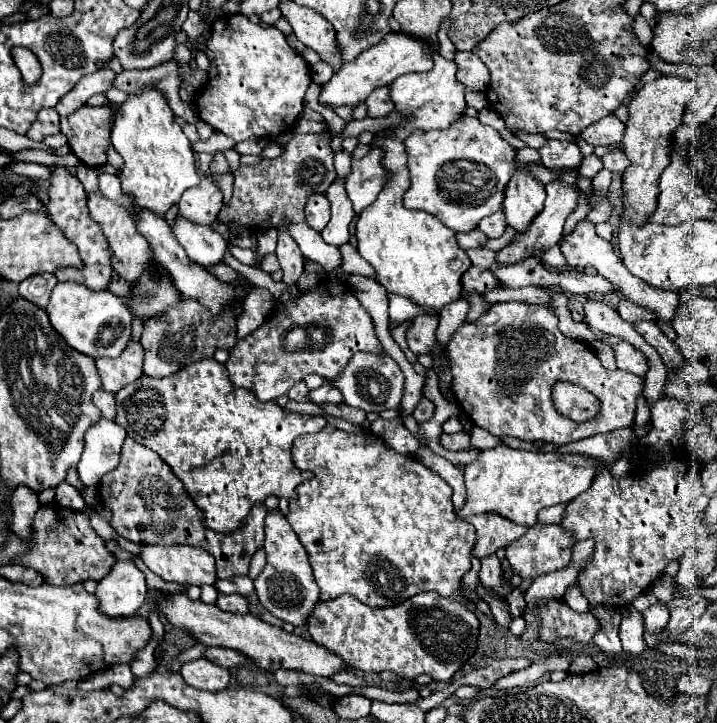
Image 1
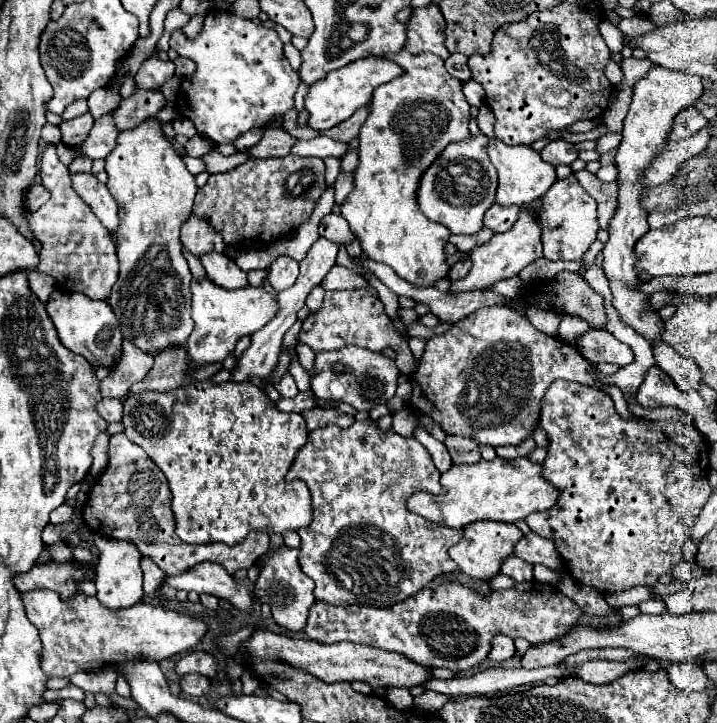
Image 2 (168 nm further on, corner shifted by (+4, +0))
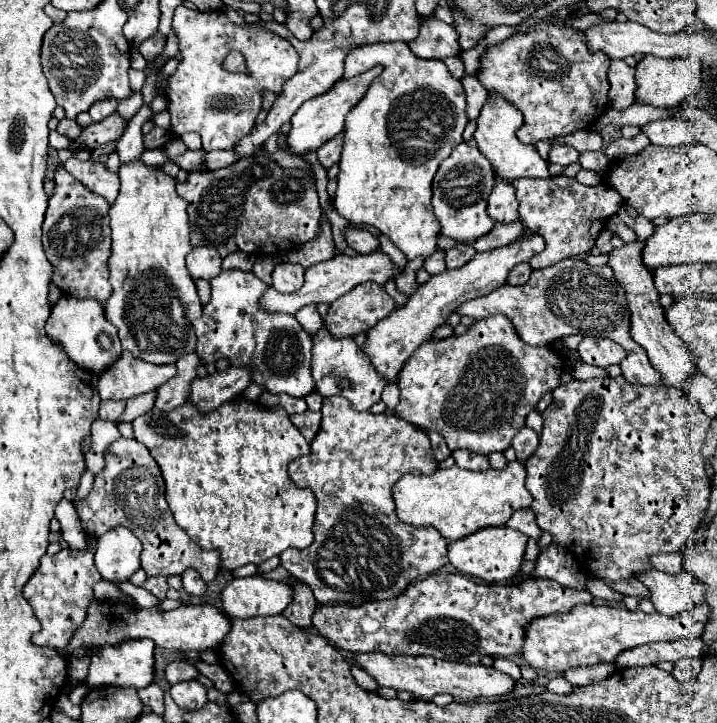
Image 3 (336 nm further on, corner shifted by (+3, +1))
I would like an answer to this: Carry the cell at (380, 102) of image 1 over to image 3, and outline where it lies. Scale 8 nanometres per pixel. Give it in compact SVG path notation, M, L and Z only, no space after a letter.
M340 132L332 140L328 140L324 146L320 146L320 150L316 154L318 154L318 160L322 162L324 168L330 168L332 164L336 164L340 160L342 144L344 144L344 132Z

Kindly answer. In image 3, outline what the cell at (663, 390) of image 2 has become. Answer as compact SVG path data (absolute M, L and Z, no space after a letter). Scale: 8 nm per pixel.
M568 258L560 264L532 270L530 280L522 286L504 284L488 296L460 304L454 312L458 316L470 316L474 320L482 320L490 314L504 314L516 326L520 338L530 346L548 346L568 334L610 338L628 352L620 368L622 376L630 384L660 386L662 382L662 374L652 368L648 354L644 354L644 348L636 346L636 342L630 338L630 318L624 290L620 290L608 266L588 266L584 260Z

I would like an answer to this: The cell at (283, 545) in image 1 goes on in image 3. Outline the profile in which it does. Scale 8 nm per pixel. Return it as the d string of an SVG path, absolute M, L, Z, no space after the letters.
M290 578L286 584L292 588L292 602L282 614L298 628L308 628L312 624L312 614L318 606L316 598L312 598L312 588L296 578Z

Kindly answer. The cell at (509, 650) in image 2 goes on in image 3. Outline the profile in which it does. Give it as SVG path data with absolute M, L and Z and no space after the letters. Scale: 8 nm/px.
M494 658L494 668L504 672L504 674L508 674L512 680L520 680L522 678L520 676L520 668L512 660L508 660L508 658Z

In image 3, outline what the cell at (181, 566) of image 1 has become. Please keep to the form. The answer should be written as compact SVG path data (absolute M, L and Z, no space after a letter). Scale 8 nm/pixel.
M250 576L250 578L234 578L230 580L222 590L222 606L232 618L252 618L252 616L276 616L282 614L282 610L290 604L292 592L286 584L264 580L262 576Z

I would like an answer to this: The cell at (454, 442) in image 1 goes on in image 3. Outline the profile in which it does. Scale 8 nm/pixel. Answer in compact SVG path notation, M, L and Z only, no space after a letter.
M454 450L452 458L456 460L456 466L466 468L466 470L486 470L488 468L488 458L484 454L476 454L472 450Z

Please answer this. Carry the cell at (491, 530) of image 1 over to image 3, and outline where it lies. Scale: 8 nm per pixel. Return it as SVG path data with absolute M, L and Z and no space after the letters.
M508 526L484 528L484 530L478 530L474 534L466 536L466 538L456 540L448 548L448 558L450 558L450 564L460 574L470 574L470 576L482 578L486 582L500 582L500 580L508 580L518 574L518 570L524 562L526 542L528 542L528 538L522 532L512 530Z

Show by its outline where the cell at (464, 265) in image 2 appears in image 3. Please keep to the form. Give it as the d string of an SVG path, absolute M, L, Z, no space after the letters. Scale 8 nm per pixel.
M456 246L456 248L450 248L446 250L446 266L448 268L462 268L472 256L476 254L476 250L472 246Z

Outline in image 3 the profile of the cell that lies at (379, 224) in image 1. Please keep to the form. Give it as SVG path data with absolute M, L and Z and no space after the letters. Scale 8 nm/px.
M376 42L372 46L358 46L346 58L343 78L351 78L379 64L384 66L384 72L374 78L364 98L346 116L346 138L340 158L334 206L346 222L378 228L402 250L406 260L414 260L418 256L426 260L438 250L436 240L442 234L440 224L436 222L436 216L432 212L430 186L440 162L448 158L454 146L462 142L462 132L468 124L466 96L462 82L450 74L442 60L422 60L412 54L408 44L404 42Z

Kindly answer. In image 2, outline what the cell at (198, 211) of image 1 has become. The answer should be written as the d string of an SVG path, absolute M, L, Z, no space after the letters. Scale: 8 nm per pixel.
M191 215L187 223L183 225L181 241L183 241L183 247L195 257L211 253L211 251L223 253L225 249L221 235L215 233L213 227L209 227L209 223L205 219L199 219L197 215Z

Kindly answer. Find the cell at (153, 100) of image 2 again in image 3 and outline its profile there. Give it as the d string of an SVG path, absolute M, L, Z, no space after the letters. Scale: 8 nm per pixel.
M114 112L108 118L104 118L102 122L94 122L90 126L86 126L84 134L80 134L80 138L76 142L86 148L100 148L112 140L118 140L124 134L126 126L128 126L128 120L124 120L118 112Z

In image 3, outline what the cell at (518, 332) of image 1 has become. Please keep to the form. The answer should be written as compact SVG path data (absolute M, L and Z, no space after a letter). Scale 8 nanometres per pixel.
M492 314L484 320L476 320L470 330L466 330L462 336L450 336L450 338L444 338L444 340L428 340L424 344L420 344L412 356L408 358L408 362L402 366L400 374L398 374L398 386L400 386L400 404L396 408L396 414L402 418L402 420L408 420L410 424L422 428L422 430L436 430L440 432L444 438L446 438L446 444L450 450L458 450L458 448L468 448L472 452L478 452L478 454L490 454L490 452L504 452L506 448L510 448L512 444L512 438L516 436L516 432L524 426L526 422L526 416L536 408L538 400L546 394L546 392L552 392L560 386L560 376L564 374L564 358L558 356L556 350L552 350L550 346L544 346L544 348L536 348L536 346L528 346L526 342L520 340L520 336L516 334L516 328L512 326L512 322L504 316L504 314Z

